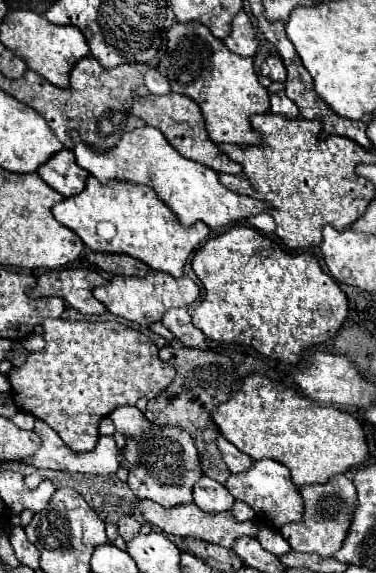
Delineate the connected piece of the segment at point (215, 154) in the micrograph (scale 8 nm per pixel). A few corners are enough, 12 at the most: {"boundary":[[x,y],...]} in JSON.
{"boundary":[[148,94],[132,114],[158,128],[184,156],[240,174],[208,138],[200,106],[186,96]]}

